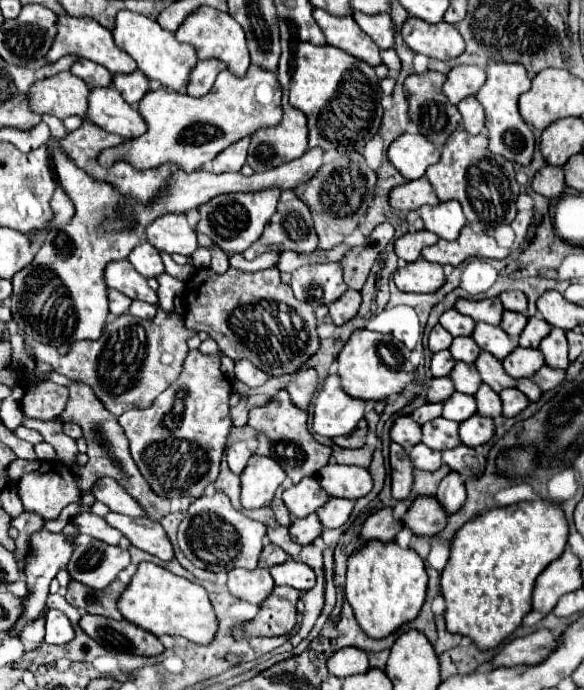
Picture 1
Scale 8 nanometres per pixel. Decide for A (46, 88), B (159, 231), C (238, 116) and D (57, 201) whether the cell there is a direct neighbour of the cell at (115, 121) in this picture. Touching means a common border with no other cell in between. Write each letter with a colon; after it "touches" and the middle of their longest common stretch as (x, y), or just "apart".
A: touches (86, 101)
B: apart
C: touches (142, 119)
D: apart

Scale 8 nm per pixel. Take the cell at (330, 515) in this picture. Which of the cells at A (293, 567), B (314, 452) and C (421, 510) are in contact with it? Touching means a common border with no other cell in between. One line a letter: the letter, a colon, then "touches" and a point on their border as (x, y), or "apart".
A: apart
B: apart
C: apart

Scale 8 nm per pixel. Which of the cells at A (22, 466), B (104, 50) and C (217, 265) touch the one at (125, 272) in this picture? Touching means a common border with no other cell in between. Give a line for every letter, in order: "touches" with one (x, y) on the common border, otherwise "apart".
A: apart
B: apart
C: apart

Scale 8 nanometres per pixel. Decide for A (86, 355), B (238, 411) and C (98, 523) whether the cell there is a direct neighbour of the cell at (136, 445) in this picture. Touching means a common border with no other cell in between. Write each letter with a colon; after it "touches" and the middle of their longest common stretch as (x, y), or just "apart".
A: touches (161, 391)
B: touches (230, 416)
C: apart

